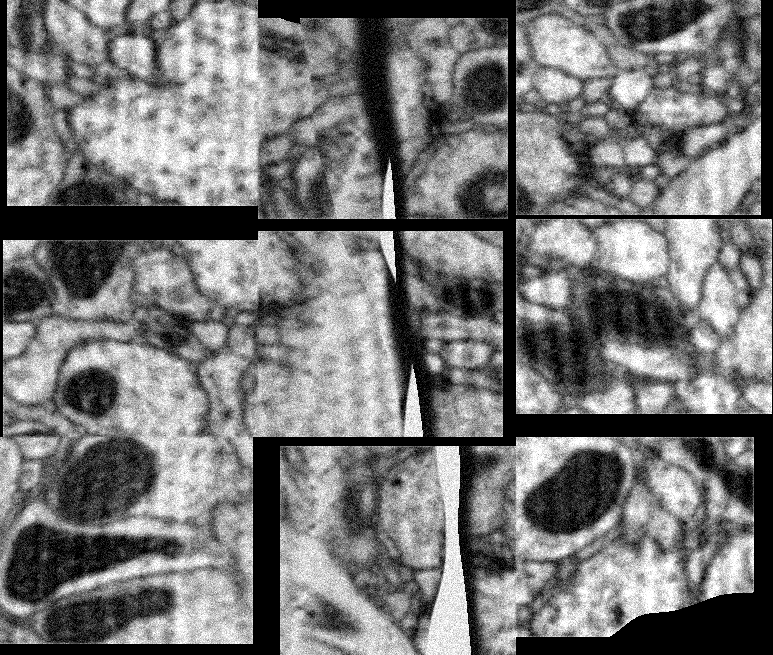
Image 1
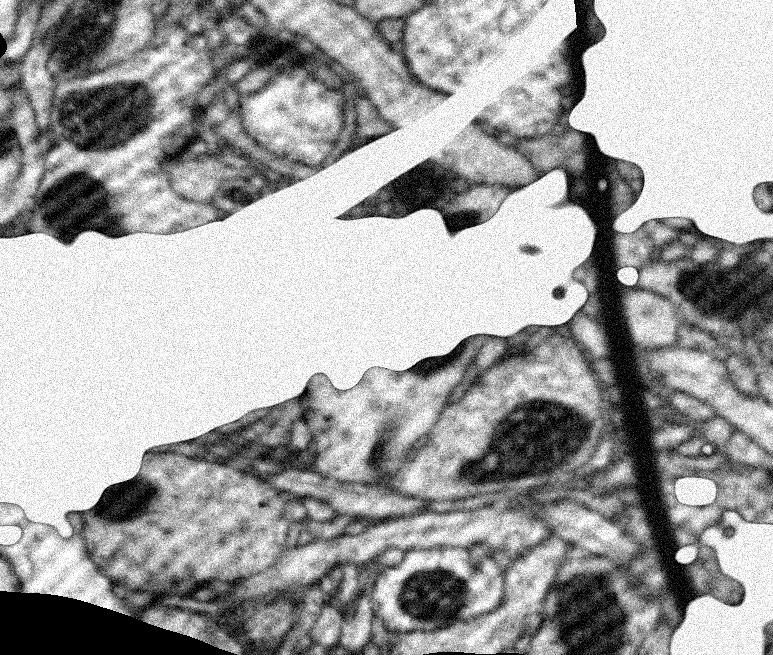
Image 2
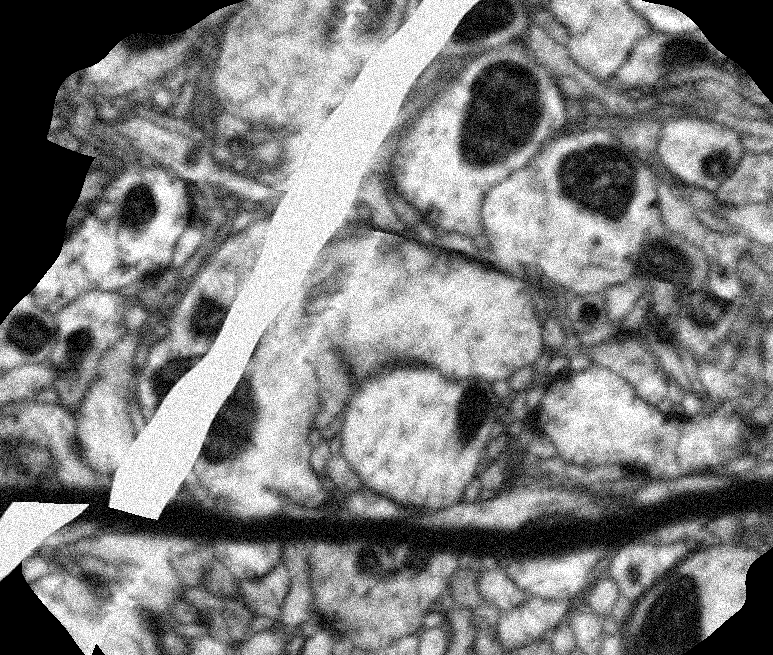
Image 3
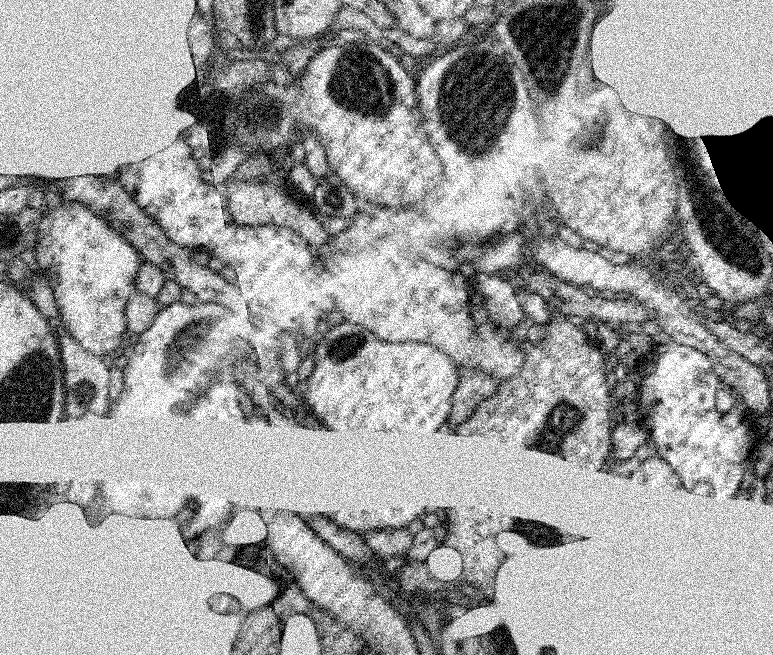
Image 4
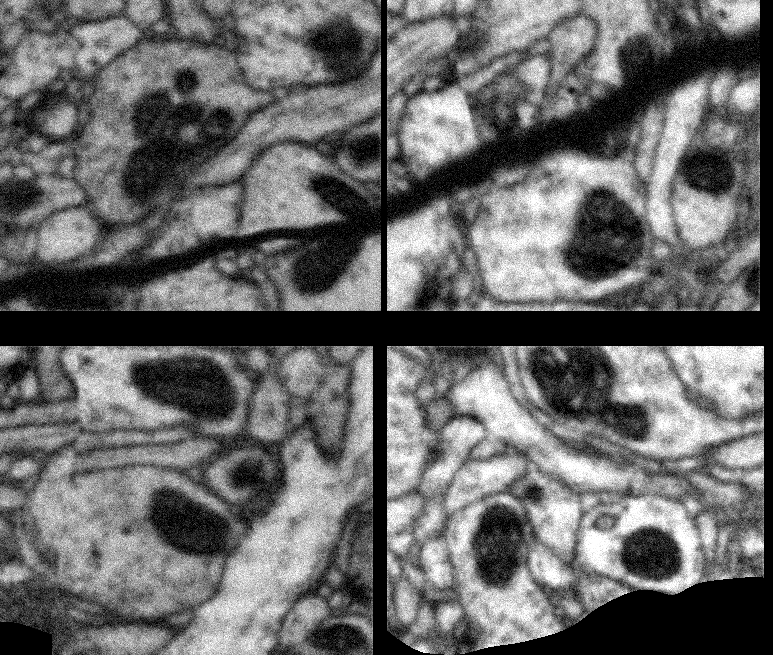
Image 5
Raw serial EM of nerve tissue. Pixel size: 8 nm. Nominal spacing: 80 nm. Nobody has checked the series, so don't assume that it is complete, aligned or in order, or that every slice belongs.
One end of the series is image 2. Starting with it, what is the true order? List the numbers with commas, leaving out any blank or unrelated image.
2, 5, 3, 4, 1

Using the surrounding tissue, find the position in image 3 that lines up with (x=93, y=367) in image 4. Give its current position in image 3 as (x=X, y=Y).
(x=640, y=548)

